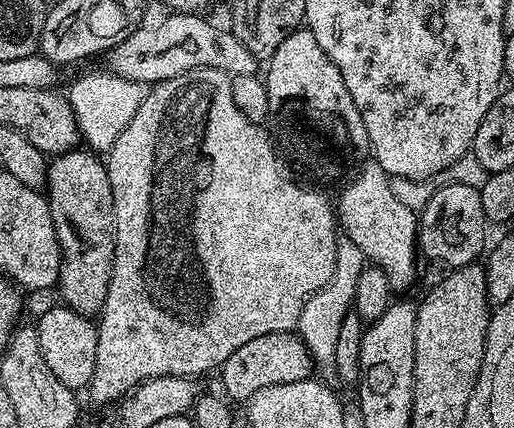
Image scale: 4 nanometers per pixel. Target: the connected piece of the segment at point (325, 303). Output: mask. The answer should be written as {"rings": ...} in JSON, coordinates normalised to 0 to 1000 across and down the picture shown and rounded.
{"rings":[[[660,556],[654,582],[654,629],[646,647],[591,713],[584,731],[576,773],[591,797],[605,839],[621,860],[648,860],[654,834],[654,797],[661,790],[661,759],[669,759],[669,741],[689,715],[693,657],[700,657],[700,638],[716,619],[716,607],[683,558]]]}

